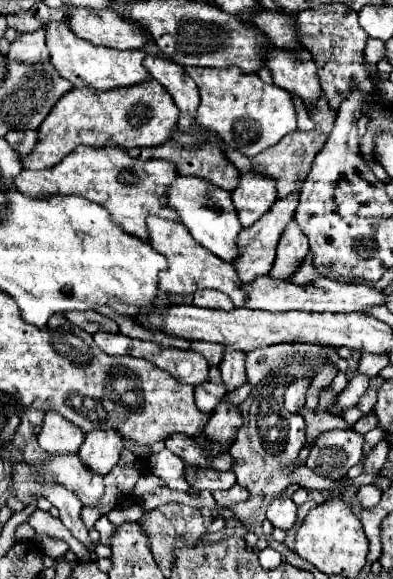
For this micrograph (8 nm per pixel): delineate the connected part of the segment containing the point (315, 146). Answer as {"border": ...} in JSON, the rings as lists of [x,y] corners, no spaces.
{"border":[[[294,130],[294,132],[286,134],[276,146],[266,148],[262,154],[256,154],[254,158],[246,158],[244,154],[238,154],[238,152],[230,150],[230,146],[226,146],[226,144],[224,144],[224,150],[226,150],[228,160],[230,160],[242,174],[246,174],[246,172],[260,172],[262,176],[268,176],[268,178],[276,180],[278,196],[284,198],[284,196],[288,196],[290,192],[294,192],[296,188],[302,186],[306,174],[308,174],[310,168],[312,168],[314,156],[322,150],[322,146],[324,146],[324,136],[320,136],[318,130],[312,130],[312,132]]]}

